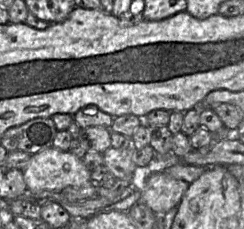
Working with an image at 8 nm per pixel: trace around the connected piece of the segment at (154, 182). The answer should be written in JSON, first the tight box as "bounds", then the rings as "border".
{"bounds":[140,172,190,213],"border":[[[165,172],[153,173],[145,181],[140,202],[154,213],[167,213],[178,206],[190,183],[175,179]]]}

